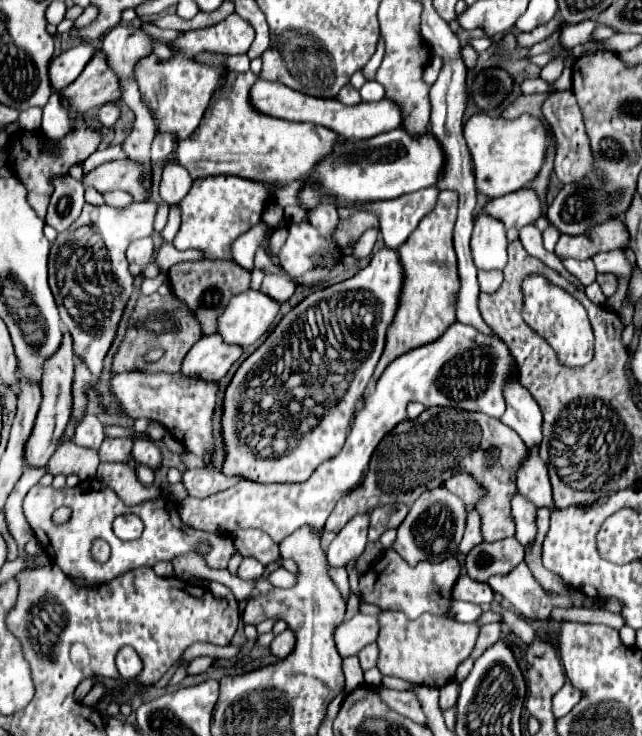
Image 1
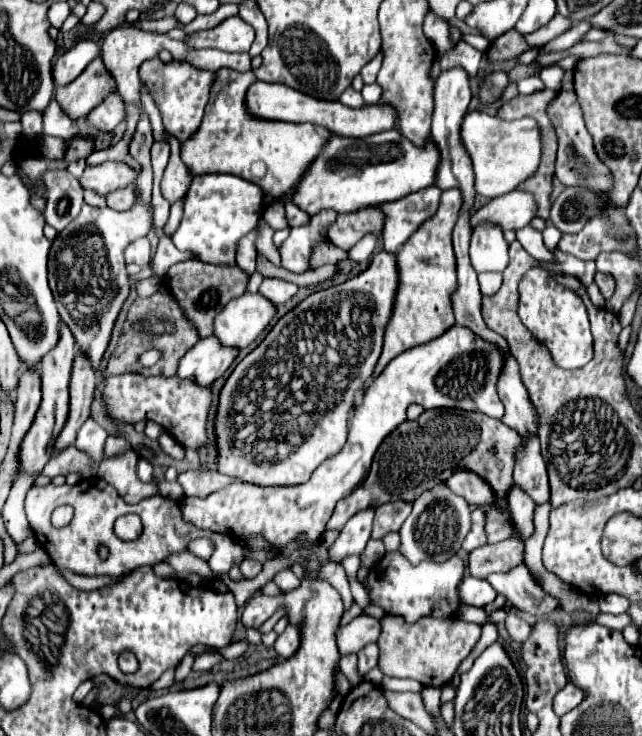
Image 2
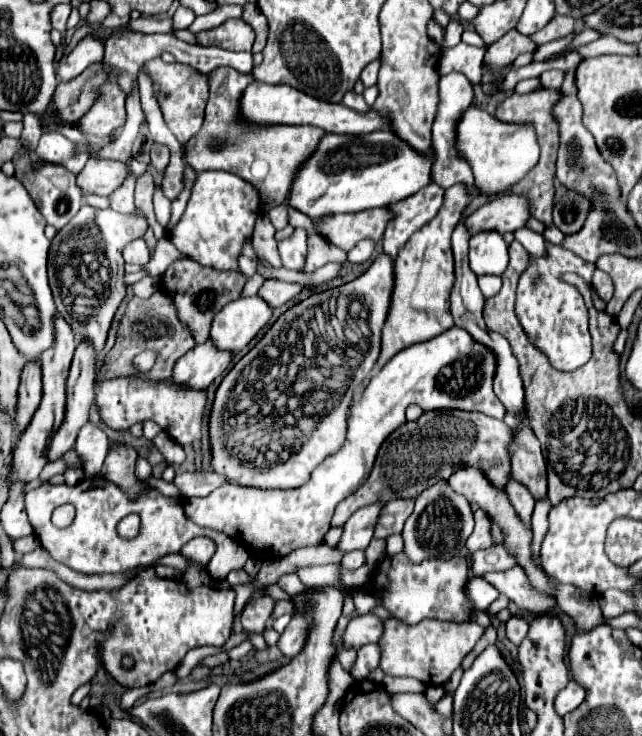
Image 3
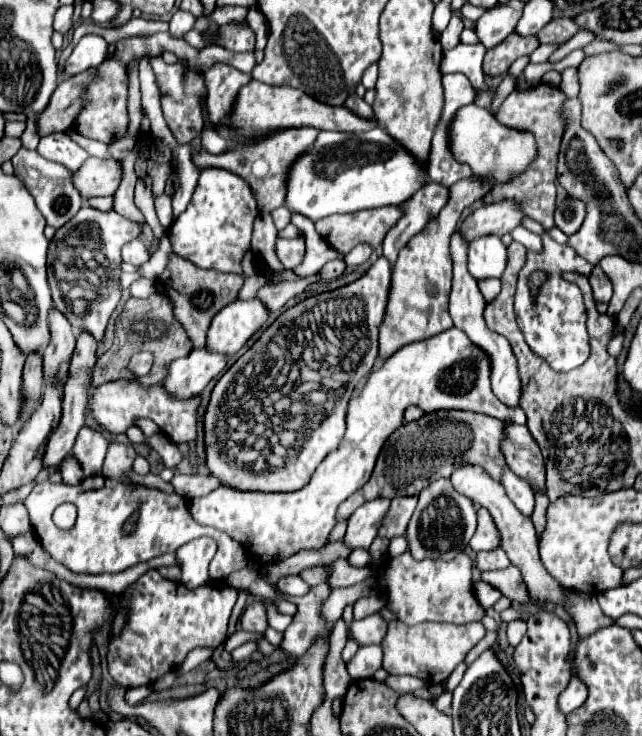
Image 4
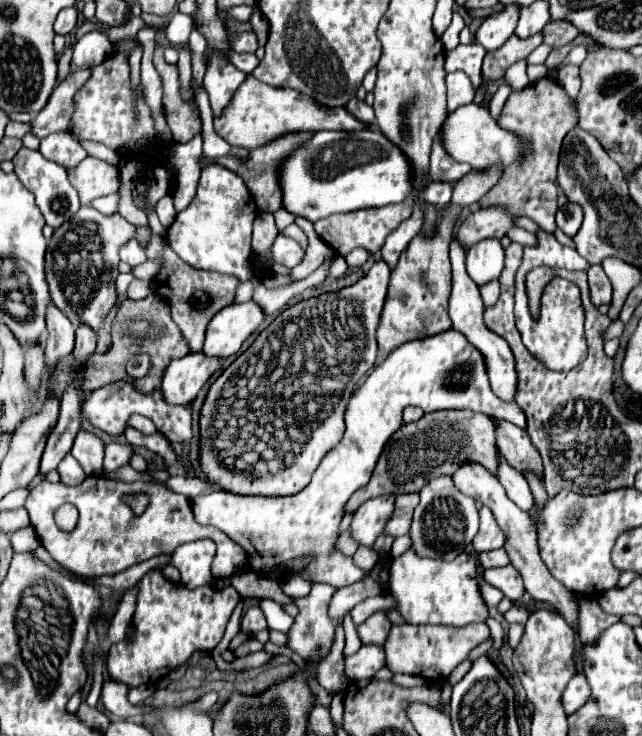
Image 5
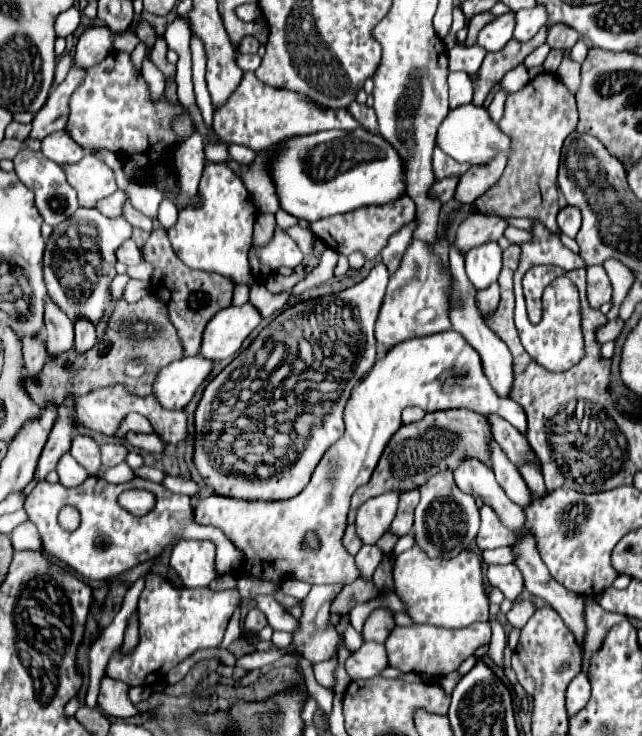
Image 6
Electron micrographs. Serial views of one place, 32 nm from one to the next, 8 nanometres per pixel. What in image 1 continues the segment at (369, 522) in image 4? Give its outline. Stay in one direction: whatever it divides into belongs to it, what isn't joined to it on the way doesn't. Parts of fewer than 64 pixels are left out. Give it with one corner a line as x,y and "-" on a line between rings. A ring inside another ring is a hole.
368,514
354,516
332,540
326,550
328,566
332,568
346,568
350,560
356,560
366,548
366,534
368,534

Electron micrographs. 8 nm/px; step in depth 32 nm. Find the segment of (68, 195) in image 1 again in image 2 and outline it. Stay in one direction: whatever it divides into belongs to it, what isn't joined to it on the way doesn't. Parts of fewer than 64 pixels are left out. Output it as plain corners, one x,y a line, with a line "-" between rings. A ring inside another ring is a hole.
54,170
44,174
46,182
46,224
62,232
84,206
84,188
68,170

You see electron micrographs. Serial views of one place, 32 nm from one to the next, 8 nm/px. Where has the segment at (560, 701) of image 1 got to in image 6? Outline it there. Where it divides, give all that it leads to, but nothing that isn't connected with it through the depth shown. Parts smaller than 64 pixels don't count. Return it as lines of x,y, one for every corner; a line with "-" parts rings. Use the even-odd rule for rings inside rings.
580,672
566,688
566,712
568,712
568,716
572,716
580,708
584,708
588,700
590,700
590,682
584,676
584,672

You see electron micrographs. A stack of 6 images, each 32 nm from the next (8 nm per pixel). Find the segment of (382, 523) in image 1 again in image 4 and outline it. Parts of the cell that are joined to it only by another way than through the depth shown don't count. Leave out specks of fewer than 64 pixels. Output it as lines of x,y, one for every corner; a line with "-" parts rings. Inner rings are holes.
408,496
408,498
396,498
390,502
388,508
388,516
384,516
384,524
380,526
378,536
384,538
392,538
392,536
404,536
406,532
406,524
416,508
416,496

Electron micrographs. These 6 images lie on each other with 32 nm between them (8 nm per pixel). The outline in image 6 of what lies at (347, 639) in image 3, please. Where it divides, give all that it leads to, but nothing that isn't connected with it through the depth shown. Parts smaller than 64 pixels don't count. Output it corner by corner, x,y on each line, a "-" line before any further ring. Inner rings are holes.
378,608
374,610
364,628
362,628
362,640
364,642
380,642
384,644
384,640
388,638
390,630
394,628
394,620
392,620
392,612
386,608

